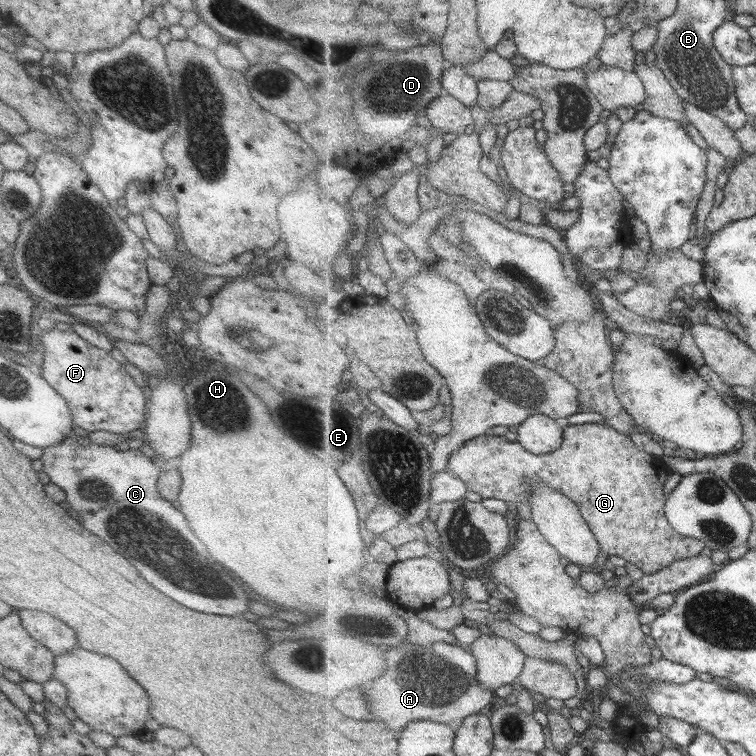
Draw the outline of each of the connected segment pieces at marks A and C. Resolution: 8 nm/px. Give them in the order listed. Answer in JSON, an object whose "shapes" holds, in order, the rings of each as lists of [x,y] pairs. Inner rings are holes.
{"shapes":[[[[405,640],[401,645],[388,648],[385,656],[387,657],[387,672],[377,680],[373,688],[367,690],[367,698],[371,704],[371,710],[375,712],[377,718],[387,722],[395,730],[403,730],[405,726],[413,721],[431,719],[439,723],[447,723],[455,730],[463,726],[463,721],[472,714],[477,714],[493,702],[495,693],[489,689],[483,689],[479,679],[477,679],[478,668],[476,658],[473,653],[467,652],[460,647],[460,644],[437,642],[432,645],[406,646]]],[[[73,434],[42,451],[42,471],[50,482],[65,492],[70,508],[78,514],[79,524],[107,542],[115,552],[131,558],[131,564],[153,588],[171,600],[205,614],[233,617],[235,612],[245,612],[245,602],[250,602],[247,589],[243,589],[237,576],[231,576],[231,572],[223,574],[223,570],[211,562],[205,546],[189,532],[183,514],[173,508],[173,503],[161,498],[156,489],[160,470],[155,459],[143,456],[139,449],[119,451]],[[181,534],[189,534],[189,544],[179,538]]]]}

